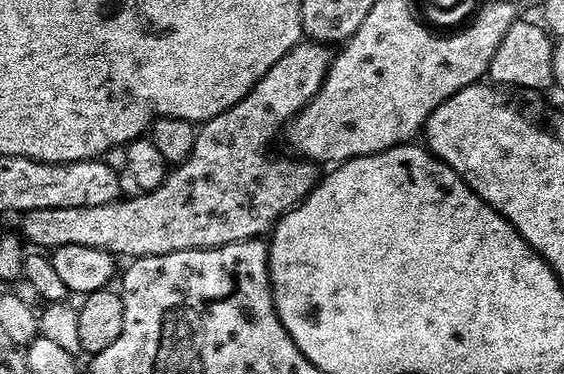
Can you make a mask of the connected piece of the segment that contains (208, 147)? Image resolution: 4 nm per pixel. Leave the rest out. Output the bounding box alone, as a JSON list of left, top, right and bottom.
[20,41,334,259]

